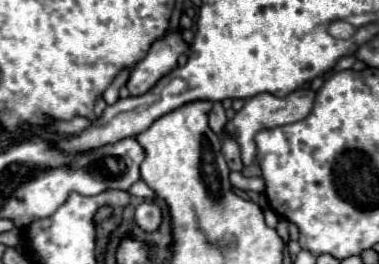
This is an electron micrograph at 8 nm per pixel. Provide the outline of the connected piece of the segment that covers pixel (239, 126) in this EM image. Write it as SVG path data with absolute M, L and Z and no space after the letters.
M300 88L300 90L294 90L292 94L284 96L284 98L278 98L274 94L256 94L254 98L248 98L244 102L244 106L234 114L232 120L226 122L224 126L224 132L228 136L232 136L238 146L240 146L240 152L242 152L242 162L248 166L252 162L252 158L256 156L256 144L254 144L254 134L264 130L264 128L278 128L278 126L286 126L286 124L292 124L292 122L298 122L300 118L306 118L308 116L308 110L312 110L312 98L314 98L314 92L308 90L308 88Z

